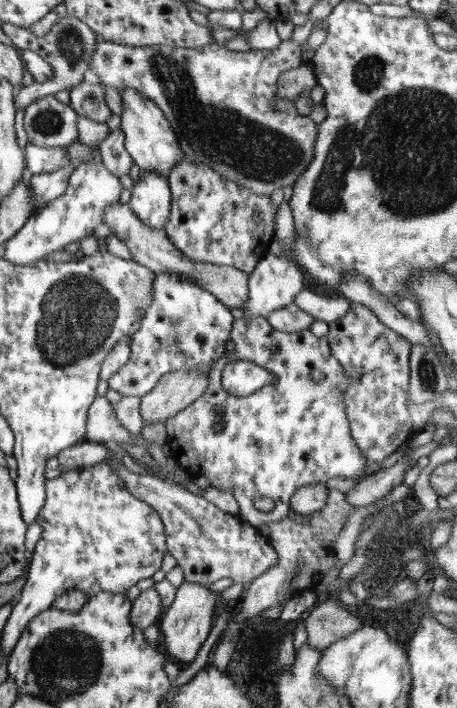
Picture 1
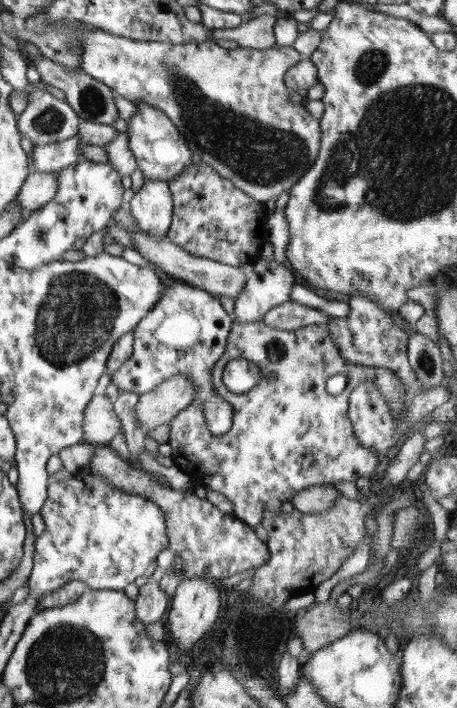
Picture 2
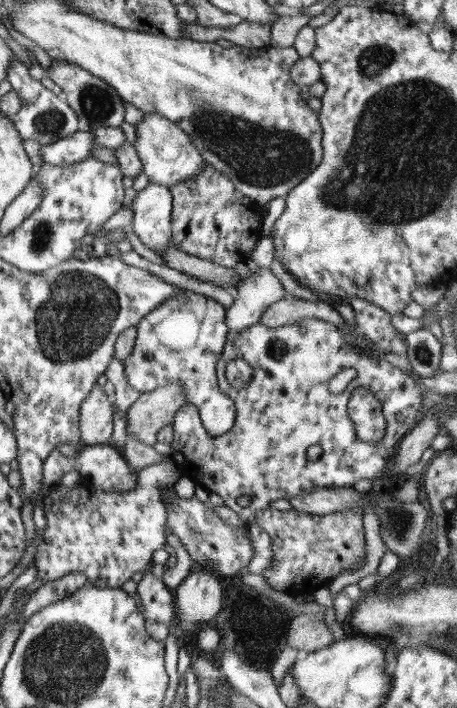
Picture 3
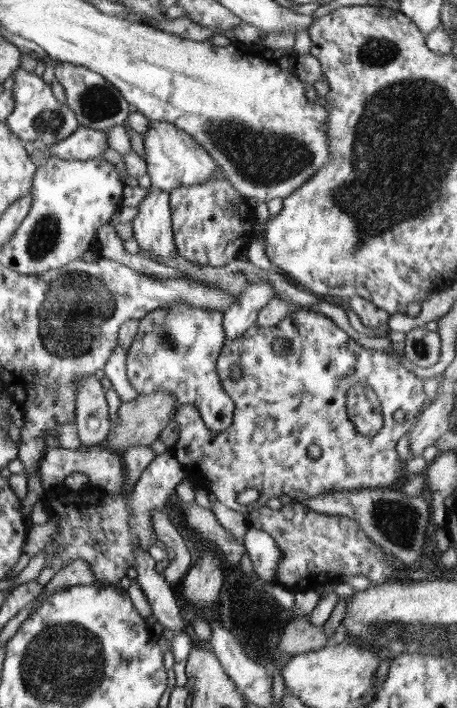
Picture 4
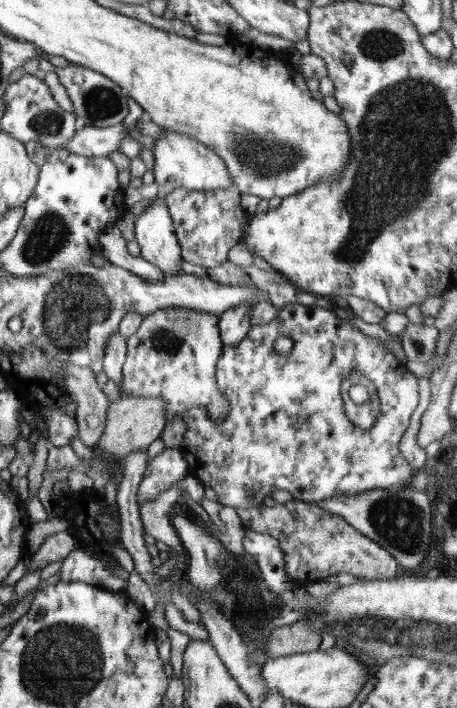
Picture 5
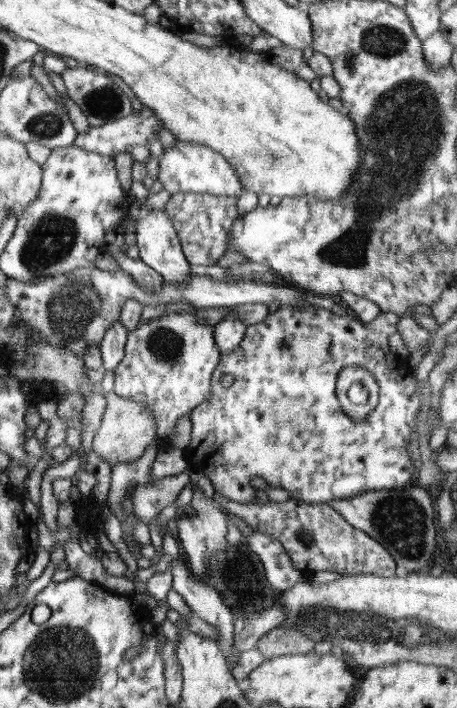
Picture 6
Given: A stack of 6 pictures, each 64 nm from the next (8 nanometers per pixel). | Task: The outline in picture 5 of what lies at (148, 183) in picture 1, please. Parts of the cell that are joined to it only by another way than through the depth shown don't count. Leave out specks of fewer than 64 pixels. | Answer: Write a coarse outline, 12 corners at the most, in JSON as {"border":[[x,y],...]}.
{"border":[[165,198],[136,217],[140,257],[180,275],[183,256]]}

